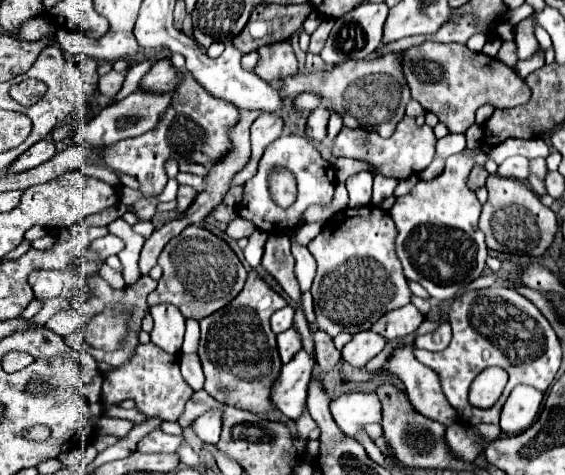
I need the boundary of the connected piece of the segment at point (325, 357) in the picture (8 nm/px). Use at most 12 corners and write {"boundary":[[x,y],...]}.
{"boundary":[[318,330],[316,362],[320,370],[332,370],[340,360],[332,338]]}

